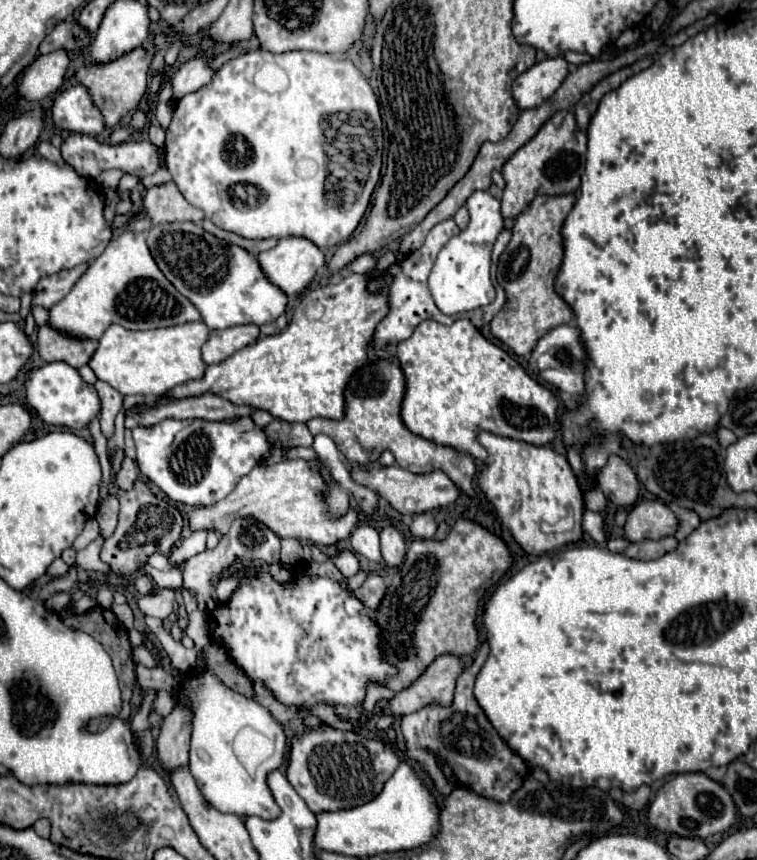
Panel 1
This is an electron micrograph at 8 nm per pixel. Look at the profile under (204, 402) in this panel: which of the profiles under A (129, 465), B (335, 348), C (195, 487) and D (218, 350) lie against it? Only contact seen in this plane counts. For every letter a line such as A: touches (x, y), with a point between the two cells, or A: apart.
A: apart
B: touches (220, 396)
C: touches (180, 418)
D: apart

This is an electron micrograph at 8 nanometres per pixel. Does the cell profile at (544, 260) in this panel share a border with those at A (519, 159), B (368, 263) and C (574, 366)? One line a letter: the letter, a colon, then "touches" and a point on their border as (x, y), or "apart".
A: touches (544, 194)
B: apart
C: touches (546, 333)

